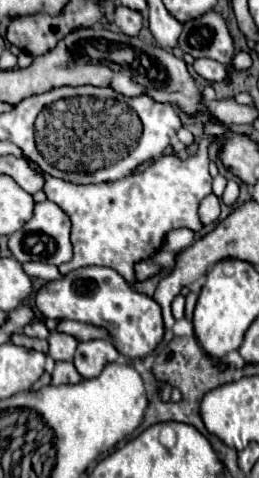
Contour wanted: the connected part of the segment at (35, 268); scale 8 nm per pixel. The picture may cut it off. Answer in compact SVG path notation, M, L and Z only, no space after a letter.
M23 262L21 264L25 274L29 274L31 278L43 278L43 280L57 280L61 278L57 266L45 264L45 262Z

